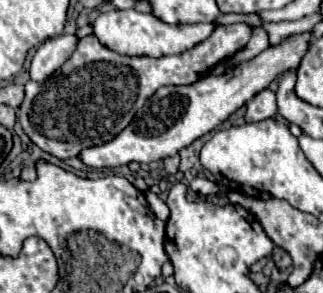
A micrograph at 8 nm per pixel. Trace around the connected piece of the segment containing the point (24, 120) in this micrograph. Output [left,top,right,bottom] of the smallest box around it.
[18,23,252,159]

